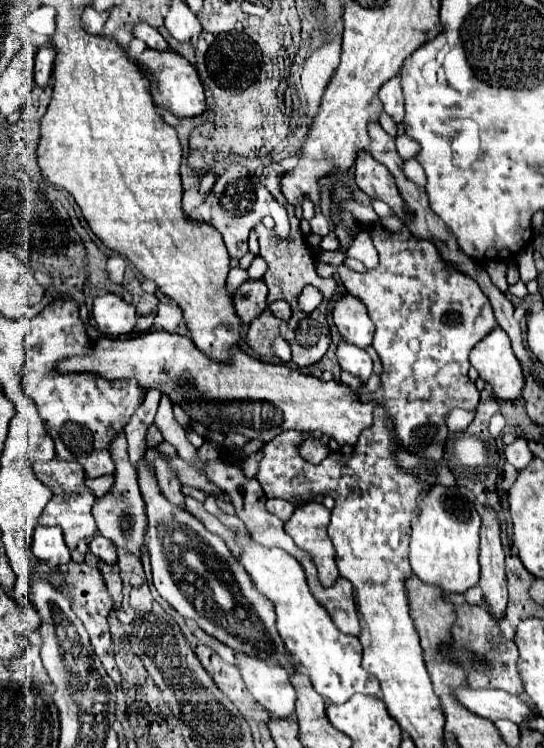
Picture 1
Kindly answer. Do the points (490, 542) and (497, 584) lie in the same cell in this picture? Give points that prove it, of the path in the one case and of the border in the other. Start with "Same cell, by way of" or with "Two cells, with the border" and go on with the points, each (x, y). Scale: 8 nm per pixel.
Same cell, by way of (498, 580)

